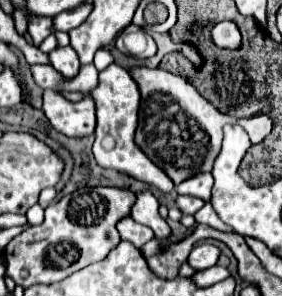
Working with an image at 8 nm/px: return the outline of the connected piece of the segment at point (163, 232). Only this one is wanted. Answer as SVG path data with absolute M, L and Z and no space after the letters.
M142 191L142 193L136 195L136 203L134 203L134 209L132 209L130 217L134 221L150 227L154 231L156 239L160 239L160 241L166 241L172 235L170 225L158 213L158 199L148 191Z

